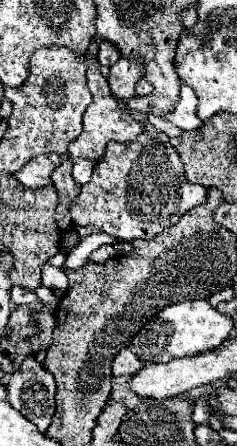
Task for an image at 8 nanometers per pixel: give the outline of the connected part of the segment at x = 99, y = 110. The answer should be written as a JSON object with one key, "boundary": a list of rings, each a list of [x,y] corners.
{"boundary":[[[87,56],[87,64],[89,64],[89,68],[87,68],[87,86],[93,94],[93,104],[89,104],[89,108],[83,114],[83,132],[79,134],[77,140],[73,140],[69,144],[69,156],[71,158],[85,156],[85,158],[91,160],[91,164],[95,164],[103,156],[103,150],[105,150],[107,142],[115,140],[115,142],[129,144],[131,140],[135,140],[143,132],[143,126],[139,122],[135,122],[129,114],[125,114],[123,108],[119,106],[119,102],[113,100],[113,94],[109,92],[107,80],[99,72],[99,62]]]}

